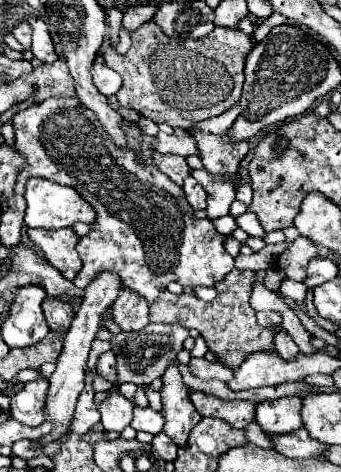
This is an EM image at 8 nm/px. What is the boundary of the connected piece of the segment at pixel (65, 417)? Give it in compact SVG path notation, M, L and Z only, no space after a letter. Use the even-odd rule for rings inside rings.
M98 276L98 280L92 280L86 286L86 296L82 298L80 310L76 312L70 332L66 334L64 340L64 350L58 356L58 366L54 370L54 374L48 378L50 382L50 390L48 390L48 404L46 404L46 420L54 422L54 434L46 436L46 440L38 440L34 442L36 446L40 444L48 444L54 442L58 438L62 438L72 422L74 416L74 406L76 406L76 398L78 394L84 390L84 366L88 360L88 352L92 346L92 340L96 338L96 332L100 330L100 320L102 314L110 308L110 304L114 304L114 300L118 298L118 276Z

